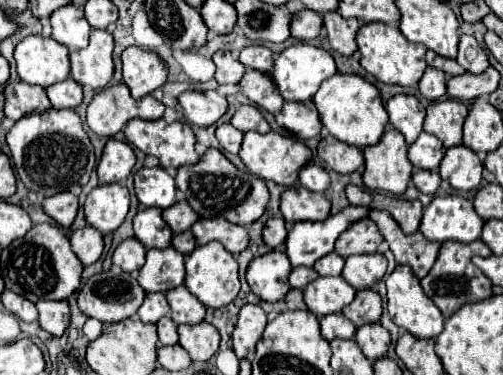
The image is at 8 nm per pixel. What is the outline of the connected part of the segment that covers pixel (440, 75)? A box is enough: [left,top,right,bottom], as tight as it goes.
[417,67,445,101]

